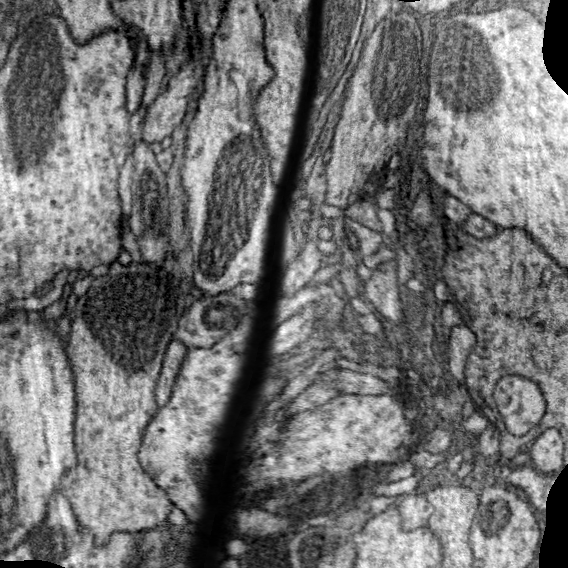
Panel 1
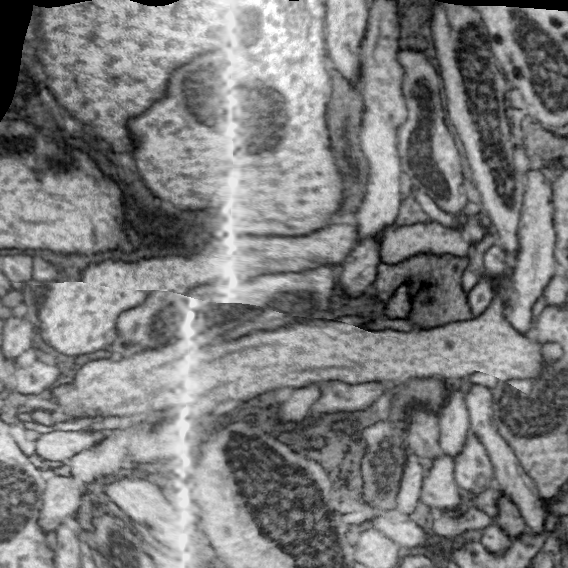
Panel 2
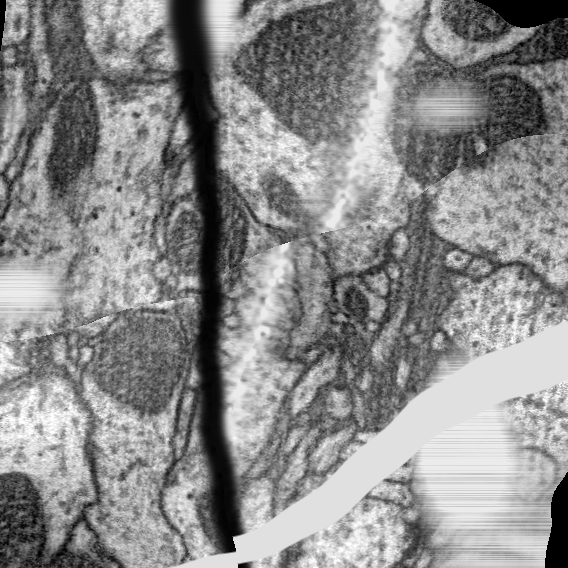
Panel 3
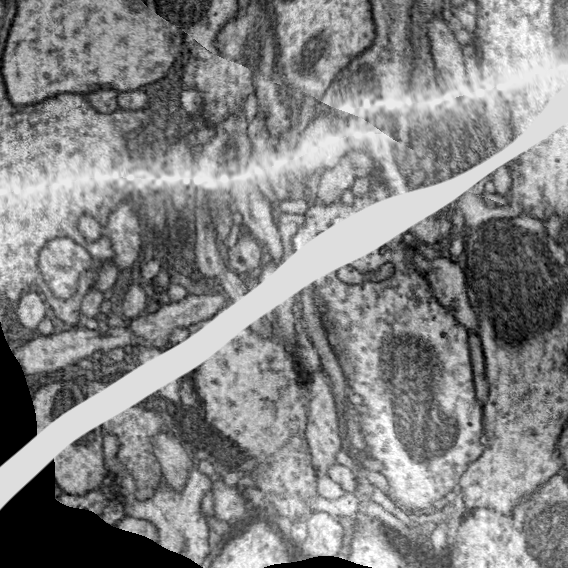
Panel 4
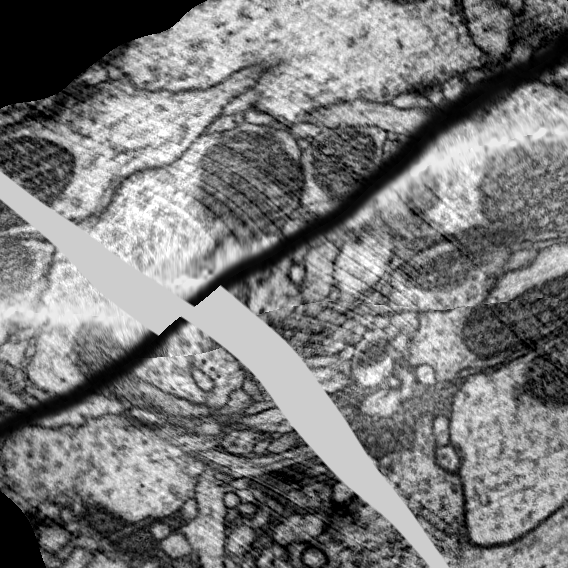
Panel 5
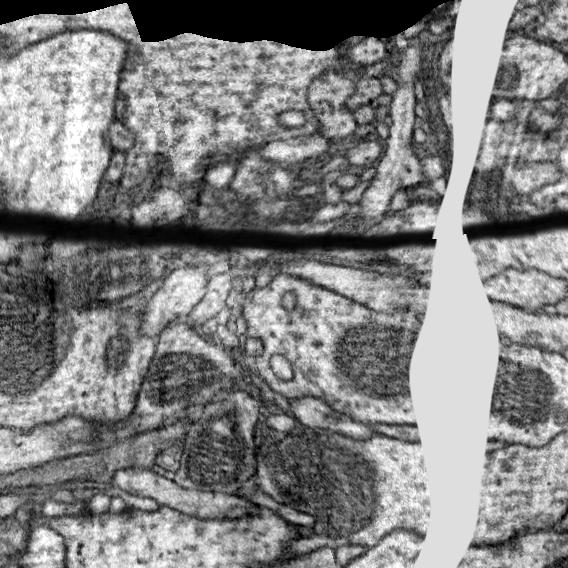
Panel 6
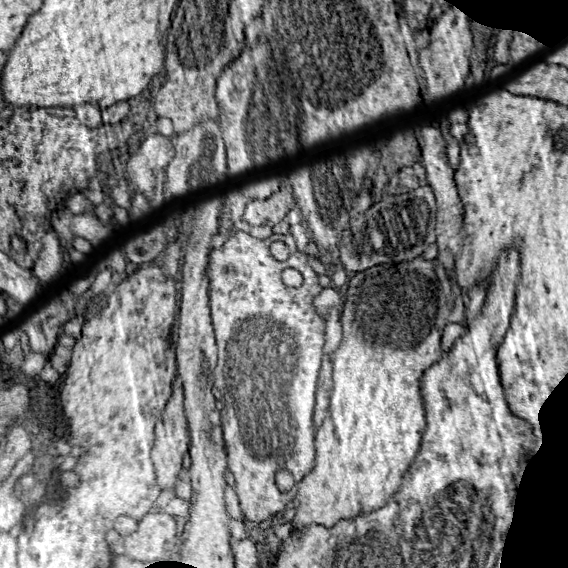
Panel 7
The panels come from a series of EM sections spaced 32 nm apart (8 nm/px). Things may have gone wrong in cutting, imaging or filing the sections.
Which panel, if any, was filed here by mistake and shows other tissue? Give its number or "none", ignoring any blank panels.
2

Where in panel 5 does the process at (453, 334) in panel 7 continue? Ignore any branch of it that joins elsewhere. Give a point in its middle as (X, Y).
(224, 123)

